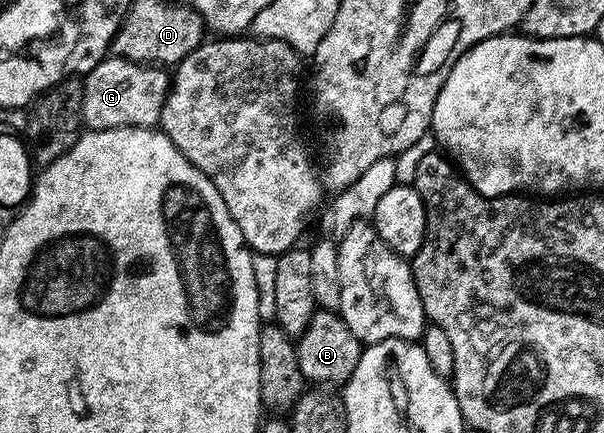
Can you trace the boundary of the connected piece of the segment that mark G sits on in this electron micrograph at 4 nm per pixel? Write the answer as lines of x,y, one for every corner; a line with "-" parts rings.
107,56
82,81
83,126
87,130
157,126
171,84
171,74
157,64
138,64
124,57

